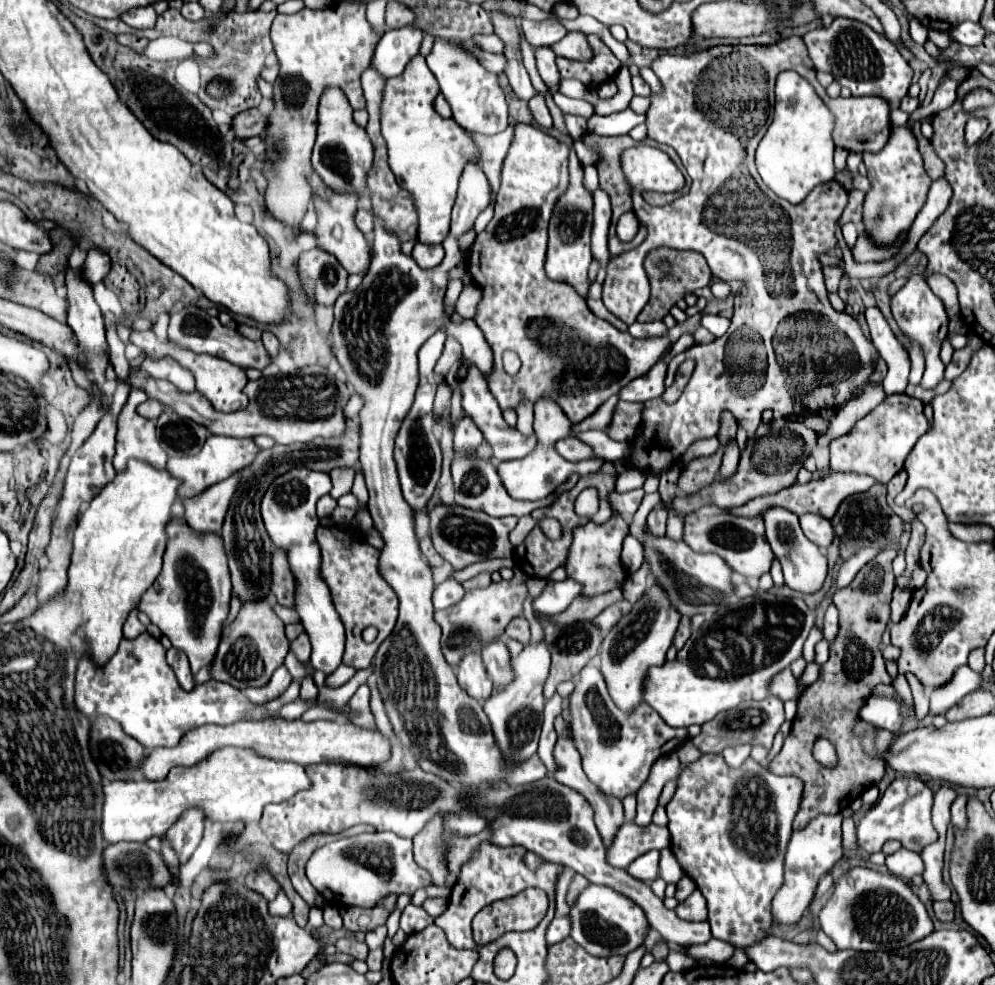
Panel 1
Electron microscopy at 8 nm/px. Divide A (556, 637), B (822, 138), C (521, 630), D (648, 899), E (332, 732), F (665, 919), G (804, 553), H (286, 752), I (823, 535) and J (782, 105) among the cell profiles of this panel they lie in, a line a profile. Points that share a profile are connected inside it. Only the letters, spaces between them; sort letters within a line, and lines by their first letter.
A
B J
C
D F
E H
G
I

